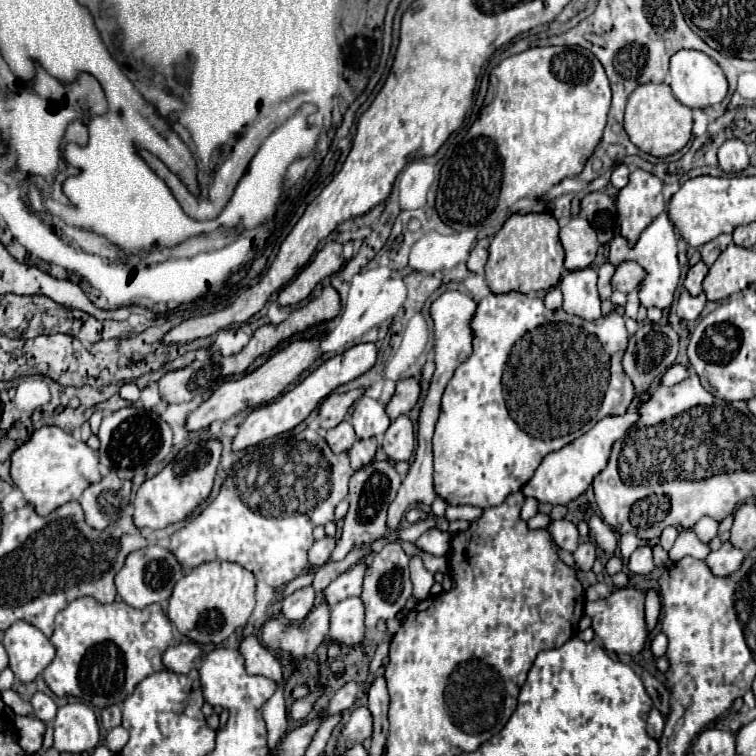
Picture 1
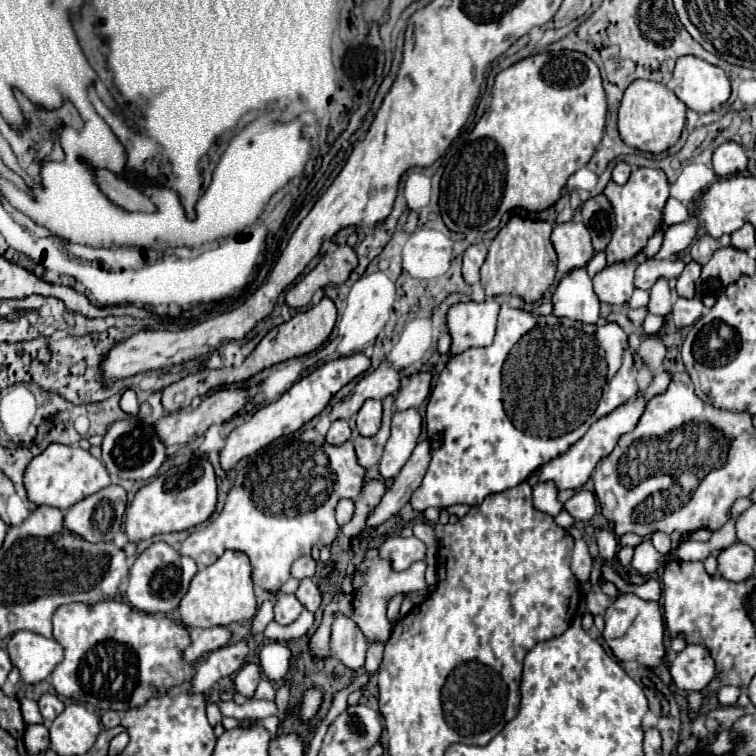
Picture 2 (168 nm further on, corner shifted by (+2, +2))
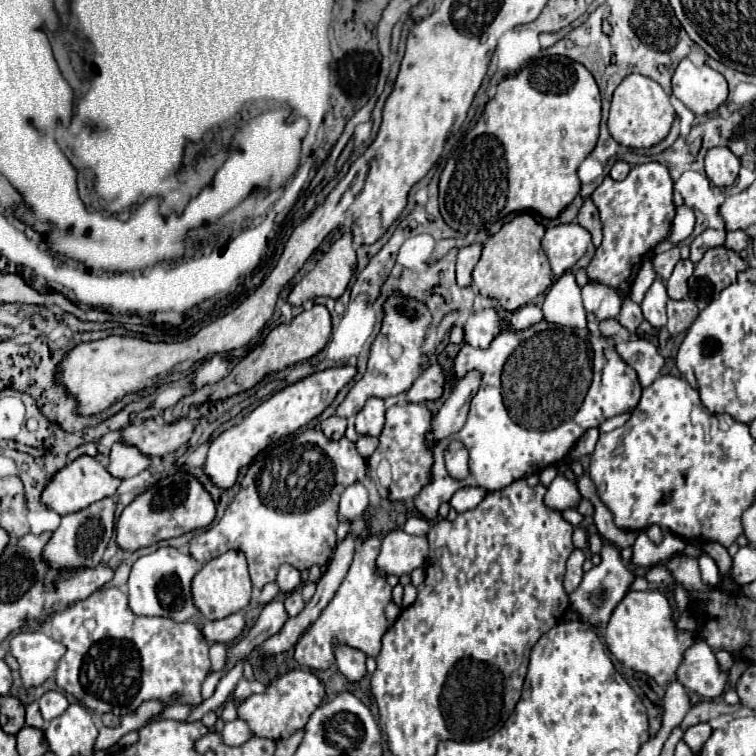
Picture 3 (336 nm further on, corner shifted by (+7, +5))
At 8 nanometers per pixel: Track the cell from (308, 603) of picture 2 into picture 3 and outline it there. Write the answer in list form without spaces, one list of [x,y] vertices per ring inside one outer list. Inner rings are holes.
[[[294,590],[292,594],[288,594],[286,600],[284,600],[284,606],[286,606],[286,612],[288,612],[290,616],[300,614],[300,612],[304,610],[304,606],[306,606],[306,602],[304,602],[302,596],[300,596],[300,590]]]

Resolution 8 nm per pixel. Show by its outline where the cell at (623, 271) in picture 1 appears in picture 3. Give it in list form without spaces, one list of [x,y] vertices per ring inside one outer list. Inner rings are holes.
[[[678,246],[670,248],[668,252],[656,254],[656,256],[652,258],[652,266],[654,266],[654,272],[658,274],[658,278],[660,278],[660,280],[668,280],[670,274],[672,274],[672,270],[674,270],[674,266],[678,264],[678,260],[680,260],[680,250],[678,250]]]

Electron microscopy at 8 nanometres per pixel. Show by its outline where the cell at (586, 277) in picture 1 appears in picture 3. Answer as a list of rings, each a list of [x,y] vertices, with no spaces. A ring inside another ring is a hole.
[[[570,270],[564,272],[546,292],[542,312],[546,322],[570,328],[586,328],[586,310],[582,306],[580,286]]]

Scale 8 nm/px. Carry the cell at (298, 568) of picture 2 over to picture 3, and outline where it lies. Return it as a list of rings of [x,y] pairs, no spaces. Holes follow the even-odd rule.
[[[280,566],[276,582],[278,582],[282,592],[292,592],[292,590],[296,590],[302,584],[300,570],[296,570],[294,566]]]

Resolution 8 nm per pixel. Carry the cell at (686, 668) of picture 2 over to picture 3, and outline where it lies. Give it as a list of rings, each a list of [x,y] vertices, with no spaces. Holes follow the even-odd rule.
[[[696,640],[684,652],[676,678],[682,686],[686,686],[692,692],[706,698],[716,698],[724,692],[728,674],[720,672],[716,656],[712,658],[710,646],[704,640]]]

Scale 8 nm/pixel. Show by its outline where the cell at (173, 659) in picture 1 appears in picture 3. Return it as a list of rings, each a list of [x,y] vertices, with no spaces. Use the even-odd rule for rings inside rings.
[[[230,614],[222,620],[214,620],[214,622],[206,622],[202,628],[202,634],[208,642],[222,642],[222,644],[230,644],[234,642],[242,630],[244,630],[244,616],[238,614]]]

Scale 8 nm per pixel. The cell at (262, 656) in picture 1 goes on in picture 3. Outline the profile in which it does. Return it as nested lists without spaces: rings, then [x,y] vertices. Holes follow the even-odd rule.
[[[290,670],[272,681],[264,693],[244,698],[238,704],[238,718],[248,722],[252,734],[280,740],[304,728],[312,710],[316,710],[316,706],[320,706],[322,700],[324,700],[324,686],[313,672]]]

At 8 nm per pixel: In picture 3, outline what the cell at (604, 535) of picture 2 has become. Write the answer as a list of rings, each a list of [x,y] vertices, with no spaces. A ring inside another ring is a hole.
[[[604,544],[600,556],[602,556],[602,564],[594,566],[590,572],[586,572],[580,586],[570,594],[572,610],[576,610],[580,614],[582,622],[588,622],[596,628],[604,628],[608,624],[608,618],[610,618],[612,610],[624,598],[624,594],[628,592],[630,582],[634,580],[632,572],[626,570],[626,566],[622,564],[620,550],[614,544]]]

